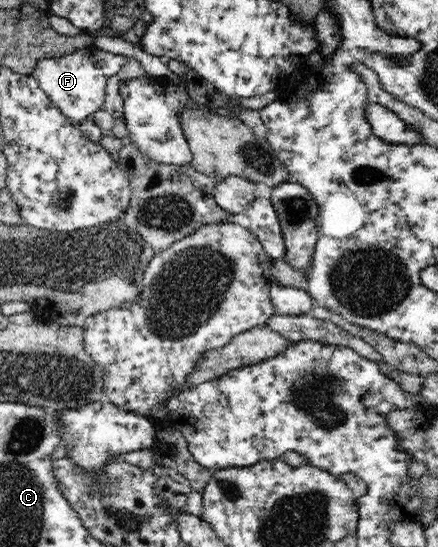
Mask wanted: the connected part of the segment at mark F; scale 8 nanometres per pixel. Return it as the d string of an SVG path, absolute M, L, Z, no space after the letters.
M93 44L59 58L53 56L40 60L32 75L54 105L78 127L85 118L103 109L107 80L123 68L125 58L126 56L99 49Z

